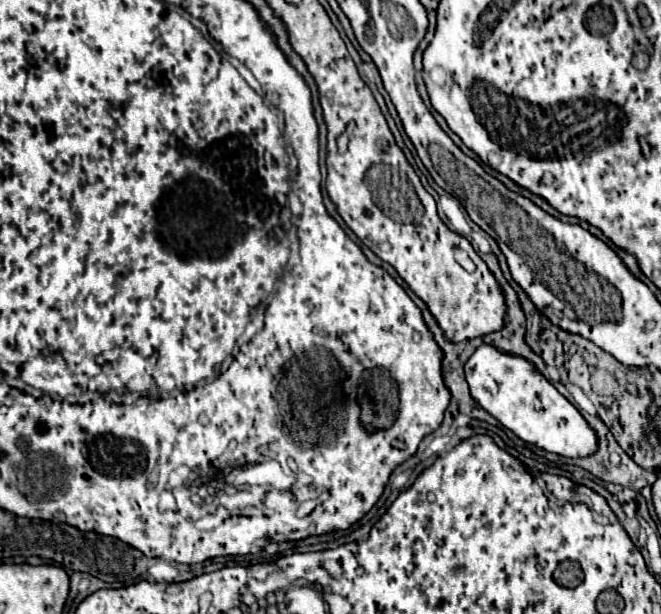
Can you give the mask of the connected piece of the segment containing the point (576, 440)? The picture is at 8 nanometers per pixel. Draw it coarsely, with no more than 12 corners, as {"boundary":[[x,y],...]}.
{"boundary":[[480,345],[478,405],[564,457],[598,451],[582,413],[524,357]]}

